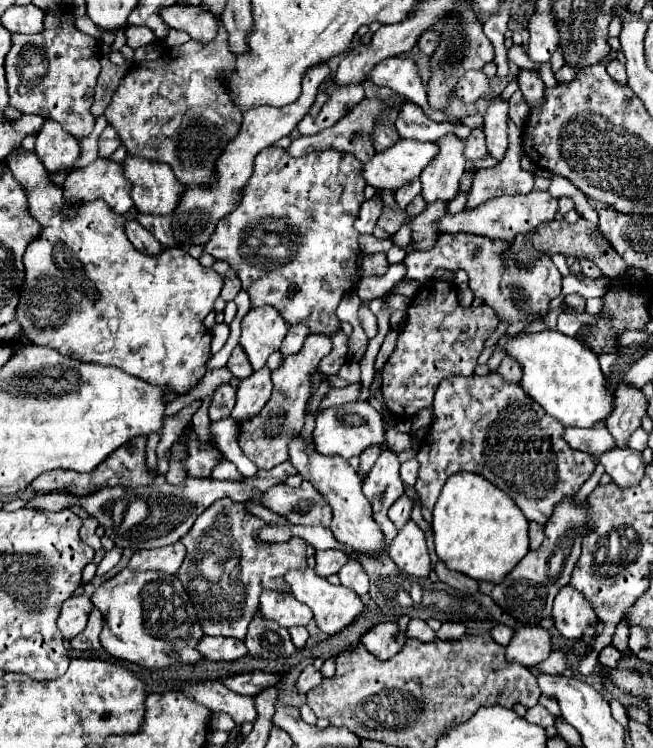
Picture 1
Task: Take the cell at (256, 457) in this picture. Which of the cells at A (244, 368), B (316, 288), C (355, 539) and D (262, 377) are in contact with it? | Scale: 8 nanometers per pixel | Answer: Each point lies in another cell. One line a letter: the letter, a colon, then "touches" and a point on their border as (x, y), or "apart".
A: apart
B: touches (320, 333)
C: touches (290, 444)
D: touches (265, 403)

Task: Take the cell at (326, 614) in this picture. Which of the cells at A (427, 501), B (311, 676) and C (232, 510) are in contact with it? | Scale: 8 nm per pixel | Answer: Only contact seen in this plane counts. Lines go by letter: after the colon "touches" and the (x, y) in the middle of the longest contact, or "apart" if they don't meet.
A: apart
B: apart
C: touches (287, 581)

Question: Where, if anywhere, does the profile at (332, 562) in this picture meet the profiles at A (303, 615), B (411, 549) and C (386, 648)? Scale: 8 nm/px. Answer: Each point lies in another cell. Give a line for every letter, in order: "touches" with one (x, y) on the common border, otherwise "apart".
A: apart
B: apart
C: apart

